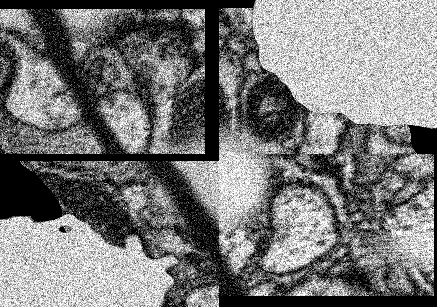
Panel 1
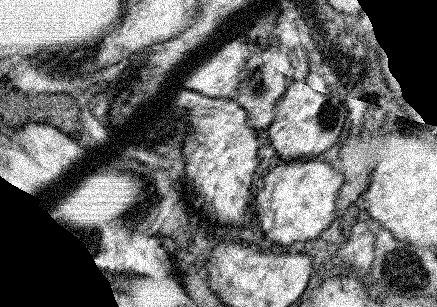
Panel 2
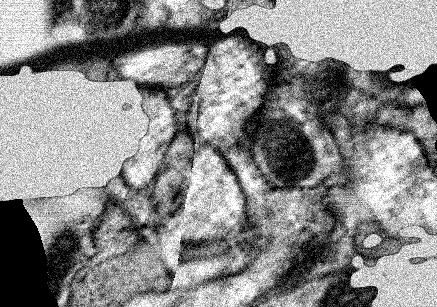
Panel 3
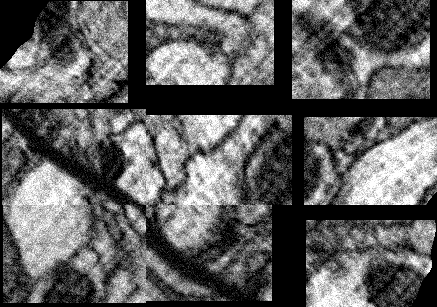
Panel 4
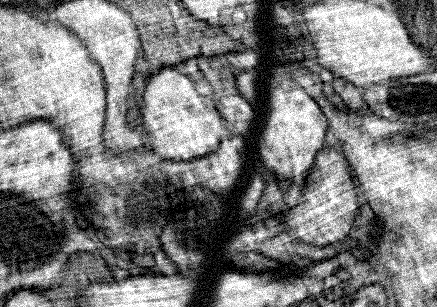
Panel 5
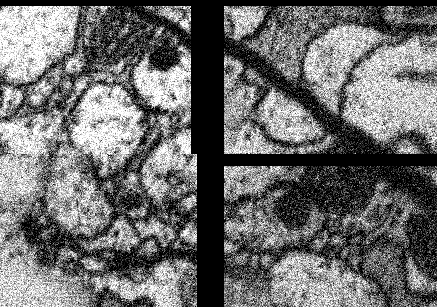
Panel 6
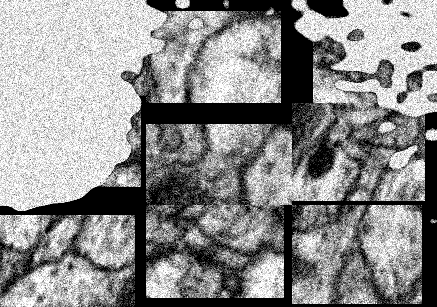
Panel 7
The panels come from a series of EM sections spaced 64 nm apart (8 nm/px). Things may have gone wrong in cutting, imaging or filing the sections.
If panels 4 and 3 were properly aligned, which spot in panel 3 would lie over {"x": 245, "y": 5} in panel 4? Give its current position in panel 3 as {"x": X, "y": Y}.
{"x": 241, "y": 279}

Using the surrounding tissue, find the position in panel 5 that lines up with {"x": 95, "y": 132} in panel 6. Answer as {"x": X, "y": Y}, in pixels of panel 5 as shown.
{"x": 302, "y": 137}

